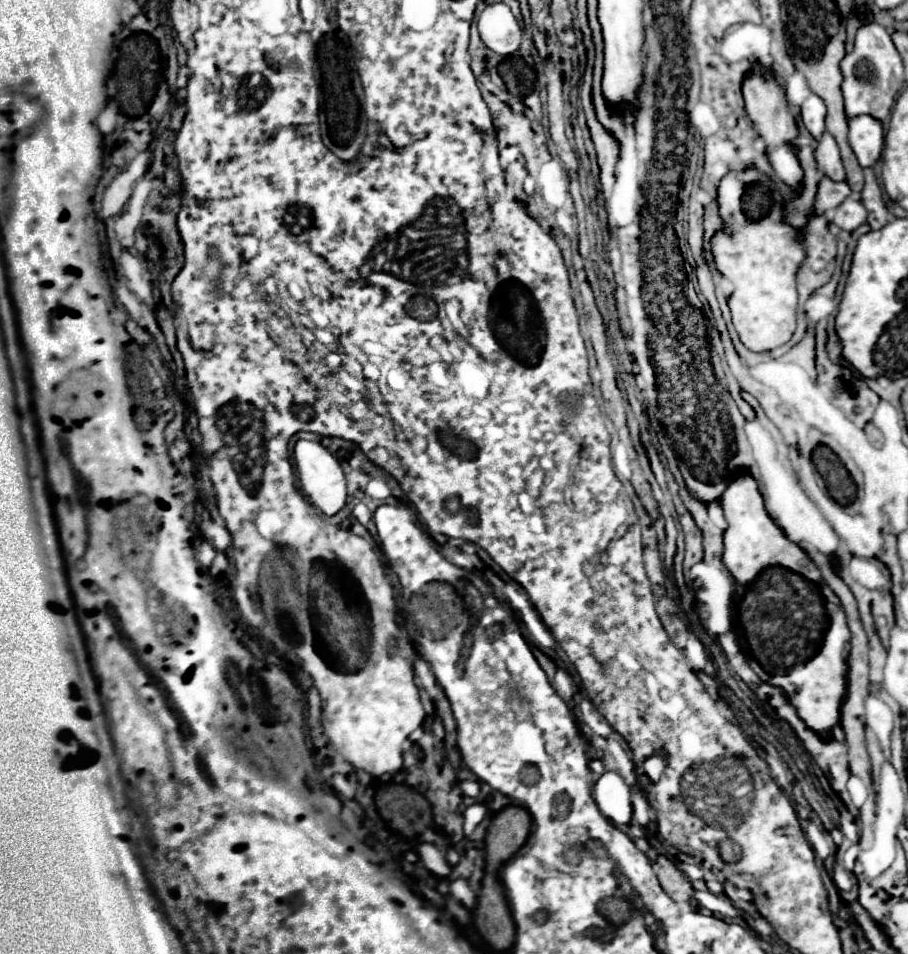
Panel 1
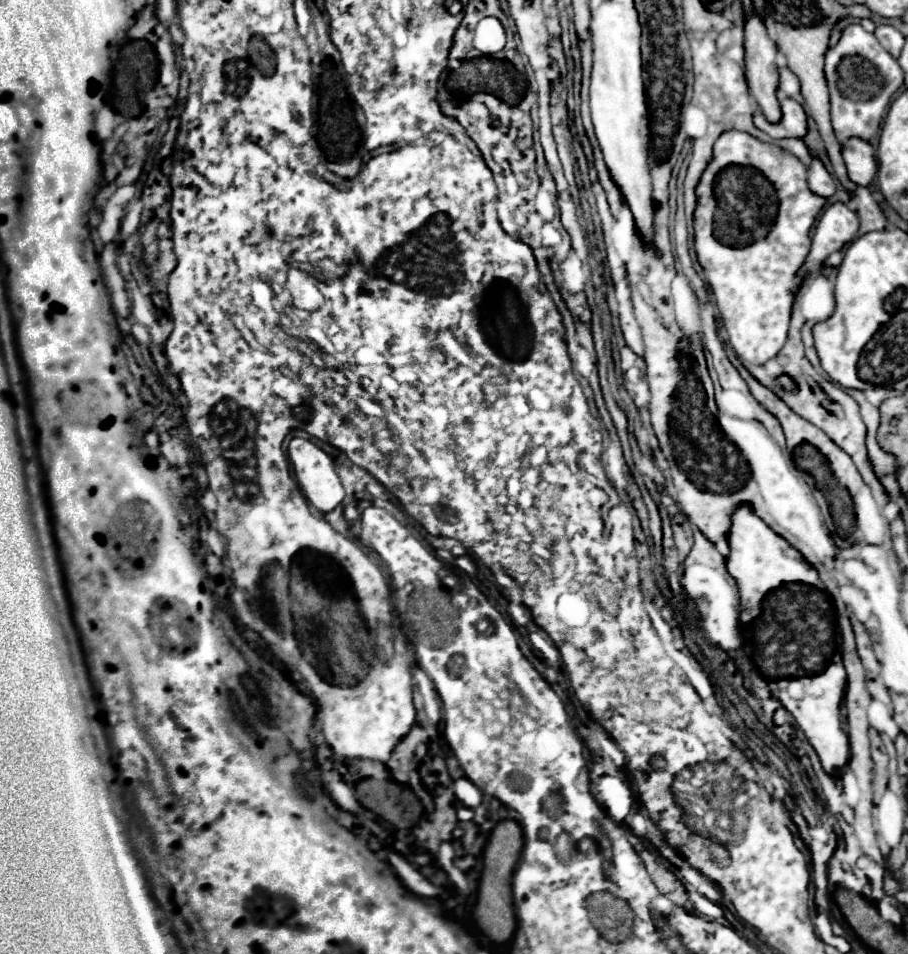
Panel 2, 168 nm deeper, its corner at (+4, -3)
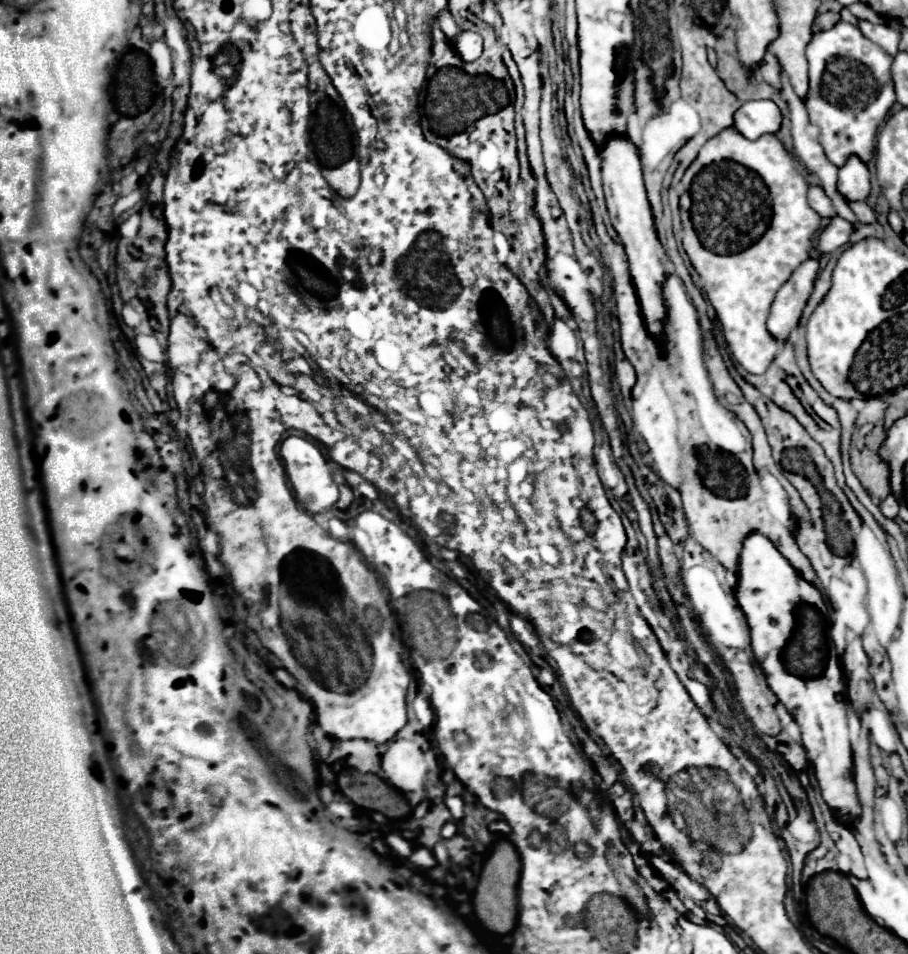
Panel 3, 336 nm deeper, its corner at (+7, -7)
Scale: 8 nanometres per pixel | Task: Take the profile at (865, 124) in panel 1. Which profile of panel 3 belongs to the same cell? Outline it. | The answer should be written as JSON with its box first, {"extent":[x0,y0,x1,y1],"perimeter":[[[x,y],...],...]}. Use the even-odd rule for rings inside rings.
{"extent":[836,155,870,201],"perimeter":[[[852,155],[846,165],[838,169],[836,189],[846,201],[864,201],[870,193],[870,173],[866,163]]]}

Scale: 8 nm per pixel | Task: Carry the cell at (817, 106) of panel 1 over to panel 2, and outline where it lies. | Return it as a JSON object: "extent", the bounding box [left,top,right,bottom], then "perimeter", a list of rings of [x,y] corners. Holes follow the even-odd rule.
{"extent":[753,99,807,139],"perimeter":[[[785,99],[785,101],[781,101],[781,109],[783,109],[781,123],[773,125],[763,115],[755,113],[755,119],[753,119],[755,127],[759,127],[767,135],[771,135],[773,139],[785,139],[785,137],[803,139],[807,135],[807,111],[805,111],[805,107],[795,99]]]}

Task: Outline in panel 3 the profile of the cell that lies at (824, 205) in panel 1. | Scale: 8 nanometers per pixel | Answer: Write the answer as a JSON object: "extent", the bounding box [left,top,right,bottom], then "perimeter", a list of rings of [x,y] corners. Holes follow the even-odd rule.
{"extent":[680,129,820,375],"perimeter":[[[724,129],[720,131],[716,137],[708,139],[704,143],[704,147],[700,149],[698,157],[692,161],[692,165],[686,169],[684,177],[682,177],[682,185],[684,185],[684,193],[680,195],[680,219],[682,219],[682,227],[684,227],[684,233],[682,233],[682,247],[692,263],[692,267],[696,269],[696,273],[700,275],[700,283],[702,283],[702,289],[706,293],[707,300],[712,303],[716,311],[716,317],[720,323],[722,323],[722,331],[724,331],[724,339],[734,355],[734,359],[748,371],[748,373],[754,373],[754,375],[762,375],[770,363],[774,361],[774,355],[776,355],[776,341],[770,337],[768,329],[766,329],[766,319],[768,319],[768,313],[770,313],[770,305],[774,301],[774,295],[776,291],[790,279],[792,271],[810,257],[810,249],[814,247],[814,237],[820,229],[820,215],[808,205],[806,201],[806,193],[808,193],[808,183],[806,179],[794,169],[794,163],[792,163],[792,155],[784,149],[784,145],[774,137],[774,135],[762,135],[758,137],[756,141],[748,141],[744,139],[736,129]]]}

